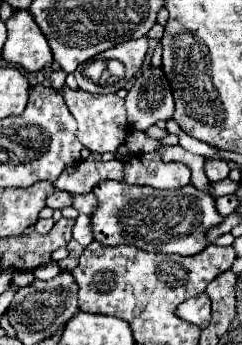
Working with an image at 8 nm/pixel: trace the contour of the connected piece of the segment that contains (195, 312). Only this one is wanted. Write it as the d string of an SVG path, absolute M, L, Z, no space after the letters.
M205 293L199 297L191 297L185 303L181 303L181 307L177 307L177 315L203 329L211 319L211 301L207 299Z

